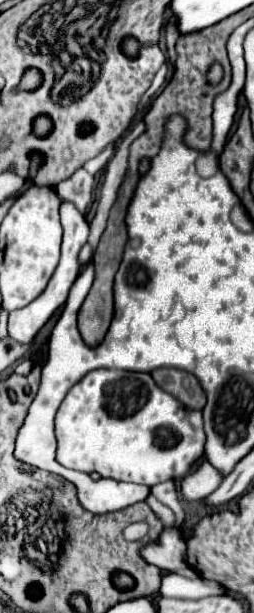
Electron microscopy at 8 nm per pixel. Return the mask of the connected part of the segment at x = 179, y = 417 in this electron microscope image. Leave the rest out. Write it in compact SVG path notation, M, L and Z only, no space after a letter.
M115 369L91 371L67 393L67 397L63 399L63 403L57 411L57 417L55 417L55 435L57 435L57 461L63 463L65 467L75 469L75 471L83 471L83 473L97 471L101 477L109 477L109 479L115 479L115 481L141 483L141 485L147 485L147 487L153 487L153 485L169 481L169 479L185 477L187 471L193 467L193 463L203 455L203 445L205 445L201 411L191 411L191 409L179 405L179 401L175 397L171 397L167 391L163 391L155 385L155 381L149 373L131 373L131 371L115 371Z

